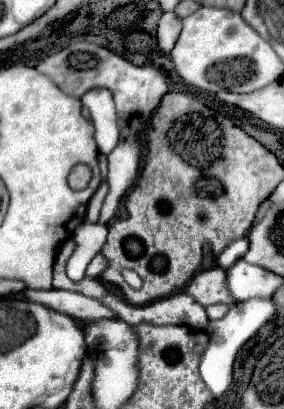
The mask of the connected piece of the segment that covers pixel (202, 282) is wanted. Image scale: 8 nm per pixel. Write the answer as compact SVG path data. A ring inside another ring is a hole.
M218 265L196 272L186 286L186 292L194 296L194 300L204 308L215 304L237 304L226 288L224 269Z

